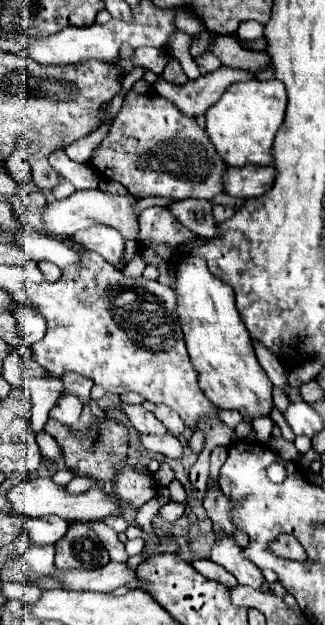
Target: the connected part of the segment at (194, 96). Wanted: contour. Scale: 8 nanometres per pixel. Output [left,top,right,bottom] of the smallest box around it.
[153,66,253,116]

